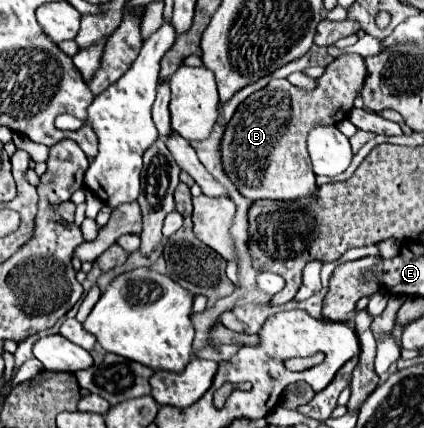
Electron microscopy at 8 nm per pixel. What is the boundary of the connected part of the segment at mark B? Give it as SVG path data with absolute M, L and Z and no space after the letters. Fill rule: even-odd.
M341 54L335 58L317 78L313 90L303 90L285 78L273 78L265 88L253 92L233 114L225 126L221 138L221 166L225 174L237 184L237 190L249 198L269 198L269 200L297 200L297 198L317 198L315 174L311 170L311 160L307 154L307 132L313 124L337 124L345 120L353 108L353 98L359 94L365 78L365 62L359 54Z

